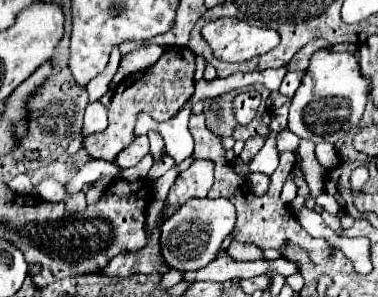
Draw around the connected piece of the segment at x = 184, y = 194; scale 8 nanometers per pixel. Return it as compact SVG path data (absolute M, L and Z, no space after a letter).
M194 160L192 166L182 172L168 192L170 206L182 206L190 198L204 198L214 184L214 164L210 160Z

